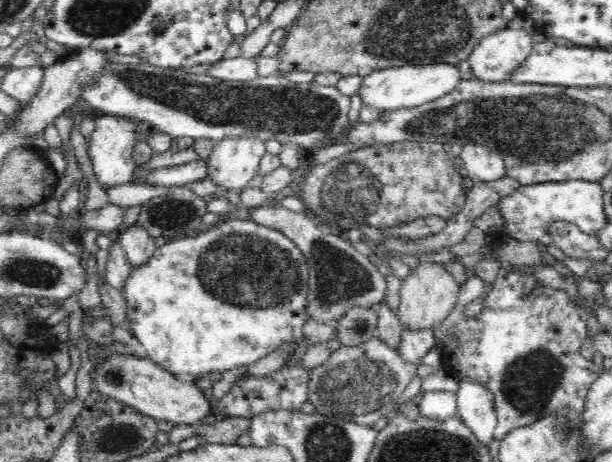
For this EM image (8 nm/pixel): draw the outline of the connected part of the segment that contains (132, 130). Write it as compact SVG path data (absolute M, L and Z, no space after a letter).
M106 114L98 116L87 153L92 165L94 165L96 178L104 189L108 186L130 182L130 178L132 178L137 167L133 155L140 134L137 130L138 124L135 123L134 119Z

